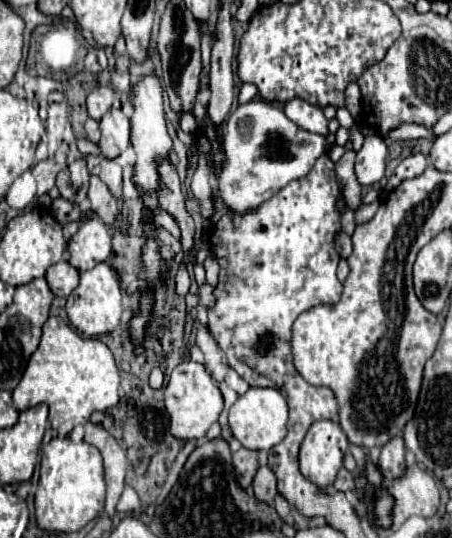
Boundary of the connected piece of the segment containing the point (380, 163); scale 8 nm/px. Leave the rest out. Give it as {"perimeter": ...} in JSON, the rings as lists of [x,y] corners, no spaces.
{"perimeter":[[[366,136],[362,150],[356,154],[356,176],[362,186],[380,182],[386,170],[388,144],[382,136]]]}

